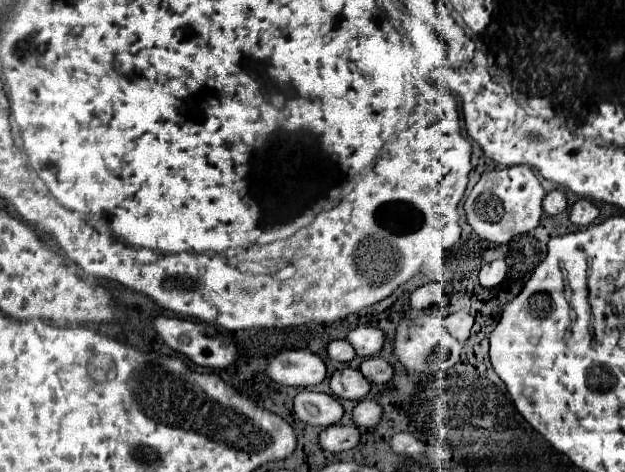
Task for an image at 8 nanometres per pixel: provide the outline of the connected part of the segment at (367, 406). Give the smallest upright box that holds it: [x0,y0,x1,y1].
[351,399,383,427]

